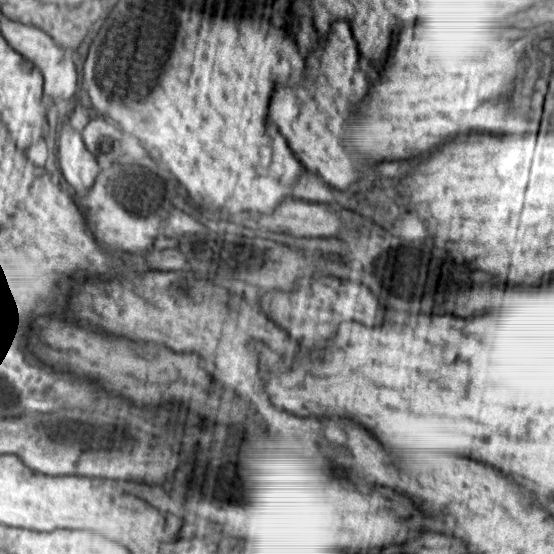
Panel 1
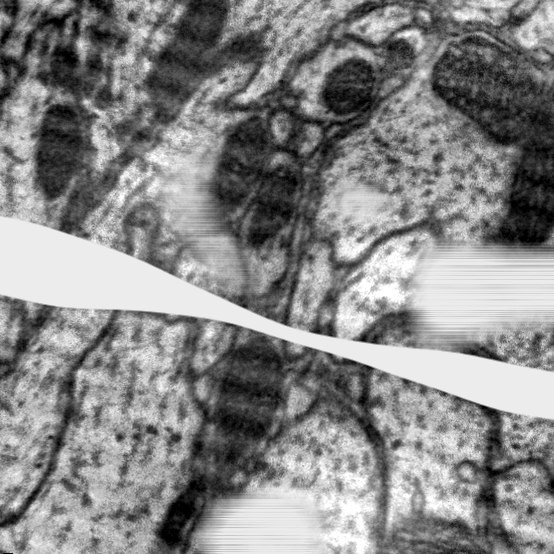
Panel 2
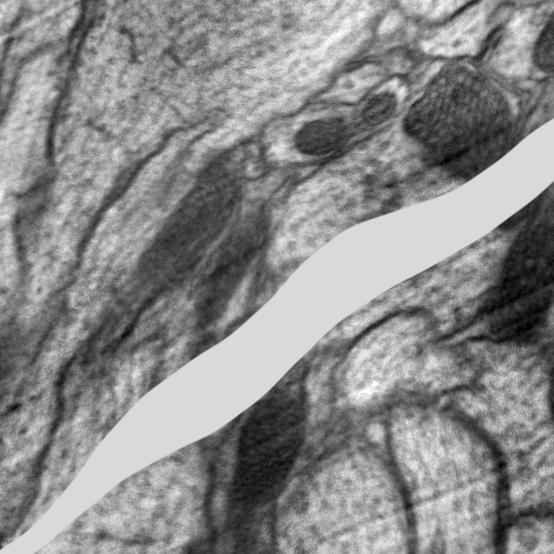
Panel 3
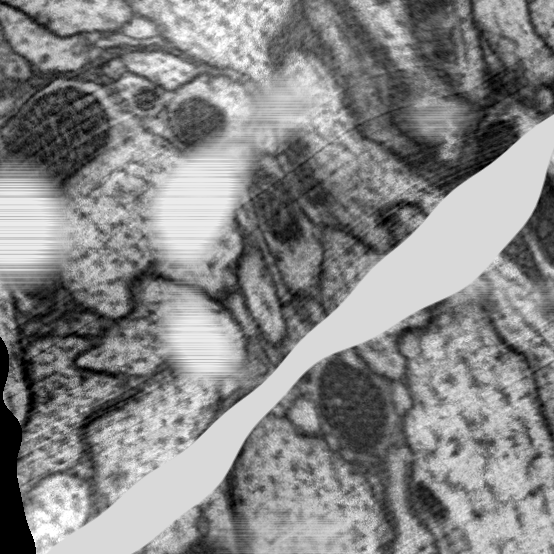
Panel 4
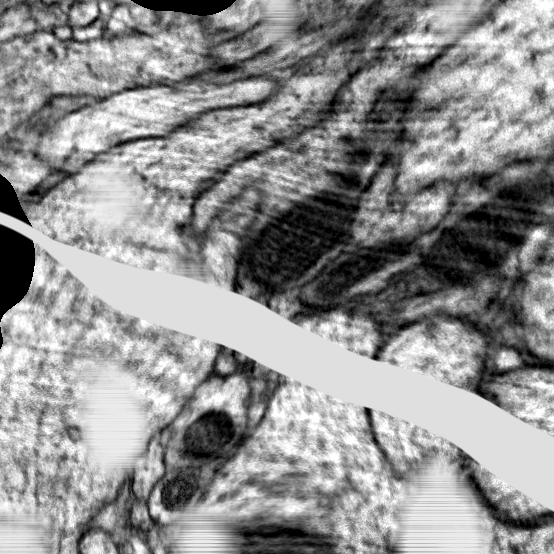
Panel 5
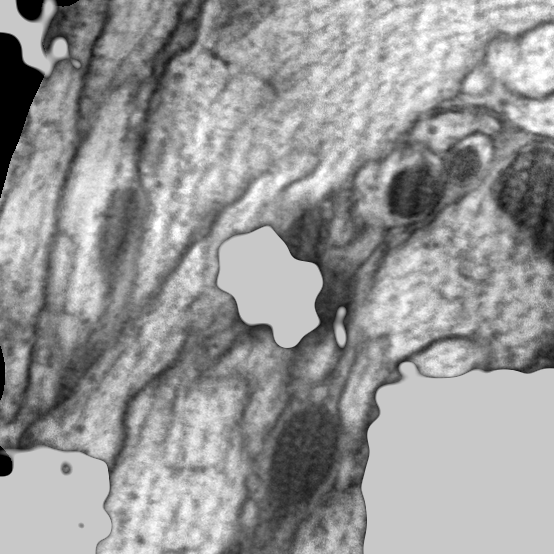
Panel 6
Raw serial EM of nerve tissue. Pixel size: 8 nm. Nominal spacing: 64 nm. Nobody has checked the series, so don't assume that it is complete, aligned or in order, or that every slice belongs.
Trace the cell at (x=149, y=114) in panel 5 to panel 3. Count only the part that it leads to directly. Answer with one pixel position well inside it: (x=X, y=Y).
(x=14, y=169)

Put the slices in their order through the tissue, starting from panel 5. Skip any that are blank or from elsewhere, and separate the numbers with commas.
5, 3, 6, 2, 4, 1

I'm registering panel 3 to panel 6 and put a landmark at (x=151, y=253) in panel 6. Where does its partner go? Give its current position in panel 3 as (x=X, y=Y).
(x=63, y=224)

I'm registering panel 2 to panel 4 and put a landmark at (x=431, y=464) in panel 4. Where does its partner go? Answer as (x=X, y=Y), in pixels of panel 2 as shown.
(x=180, y=458)

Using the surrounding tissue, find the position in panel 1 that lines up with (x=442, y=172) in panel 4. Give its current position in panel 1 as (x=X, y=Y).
(x=240, y=429)

